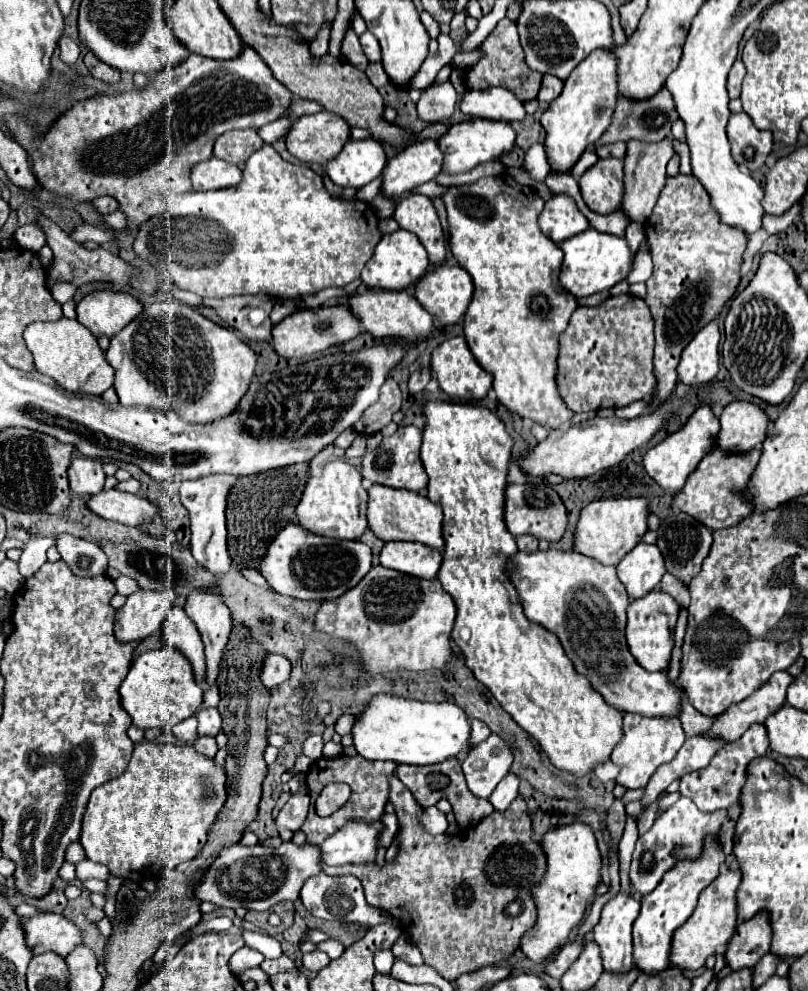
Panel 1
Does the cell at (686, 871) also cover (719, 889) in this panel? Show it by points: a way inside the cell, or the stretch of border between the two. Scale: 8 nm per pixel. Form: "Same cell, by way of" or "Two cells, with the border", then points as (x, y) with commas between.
Two cells, with the border (670, 953), (674, 932), (692, 917), (701, 891), (711, 885), (722, 870)

